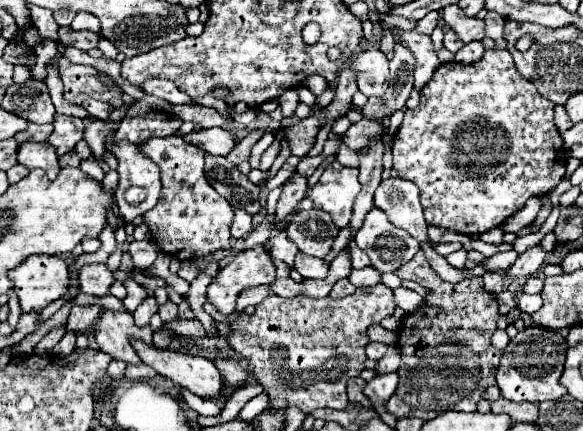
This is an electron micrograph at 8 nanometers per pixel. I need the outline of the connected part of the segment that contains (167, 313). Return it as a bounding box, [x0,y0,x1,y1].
[158,300,178,323]

